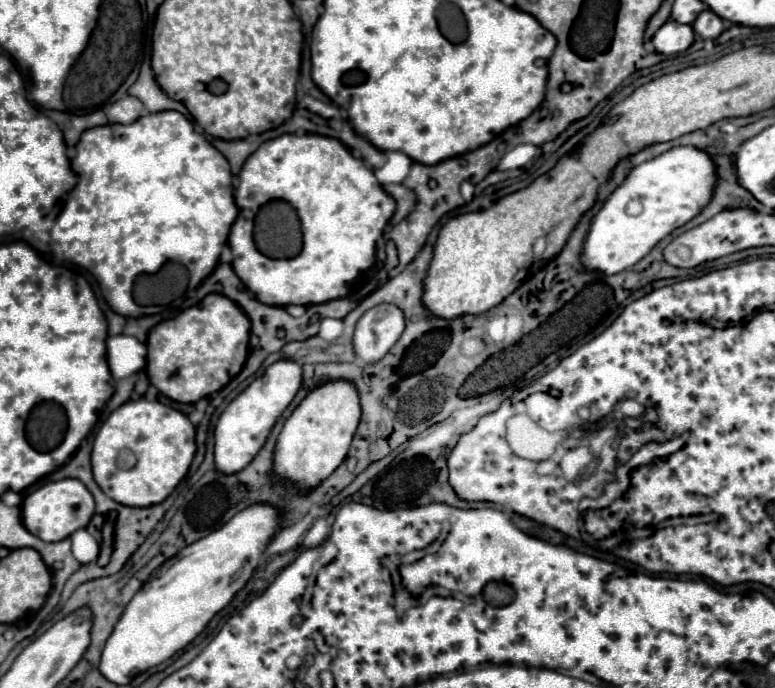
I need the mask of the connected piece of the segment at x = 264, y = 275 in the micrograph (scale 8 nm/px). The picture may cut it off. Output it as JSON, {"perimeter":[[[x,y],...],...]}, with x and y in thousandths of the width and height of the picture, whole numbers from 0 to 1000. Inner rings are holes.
{"perimeter":[[[361,196],[356,202],[348,202],[338,208],[315,237],[310,254],[310,269],[305,275],[305,298],[310,304],[325,304],[335,301],[335,295],[363,289],[377,295],[390,326],[391,359],[385,374],[374,376],[350,376],[333,365],[326,347],[325,320],[307,315],[299,327],[294,356],[299,362],[302,379],[299,388],[305,400],[312,406],[312,411],[330,429],[330,435],[341,443],[405,443],[405,440],[421,440],[426,435],[446,432],[452,429],[452,420],[446,420],[446,411],[454,411],[465,397],[477,391],[483,385],[485,371],[485,353],[493,344],[493,336],[503,315],[511,307],[508,289],[490,272],[490,266],[483,269],[485,257],[483,249],[470,240],[470,234],[454,228],[452,217],[428,199],[415,196]]]}

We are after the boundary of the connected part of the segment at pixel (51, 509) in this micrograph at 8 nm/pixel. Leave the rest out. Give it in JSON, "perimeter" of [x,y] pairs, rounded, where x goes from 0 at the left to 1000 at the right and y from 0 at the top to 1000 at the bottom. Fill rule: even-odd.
{"perimeter":[[[101,696],[65,699],[65,702],[52,705],[49,711],[44,711],[28,728],[31,766],[41,778],[52,781],[59,789],[70,789],[70,786],[85,783],[95,772],[111,766],[116,751],[119,751],[119,746],[121,746],[121,725],[119,725],[116,714],[108,708],[108,702],[103,702]]]}

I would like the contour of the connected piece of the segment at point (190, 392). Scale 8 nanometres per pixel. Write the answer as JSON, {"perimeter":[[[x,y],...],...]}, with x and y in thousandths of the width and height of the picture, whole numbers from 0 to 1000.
{"perimeter":[[[271,426],[258,443],[234,452],[225,464],[204,469],[191,487],[191,551],[194,557],[230,586],[253,586],[286,565],[310,542],[320,520],[323,467],[312,449],[294,432]]]}

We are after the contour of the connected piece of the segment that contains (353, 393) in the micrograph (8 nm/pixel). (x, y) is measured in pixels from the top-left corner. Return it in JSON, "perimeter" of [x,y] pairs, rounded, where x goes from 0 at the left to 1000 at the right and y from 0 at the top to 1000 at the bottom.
{"perimeter":[[[434,551],[405,563],[364,621],[354,658],[356,690],[377,696],[390,711],[408,708],[444,670],[465,603],[465,574],[459,560],[449,551]]]}

